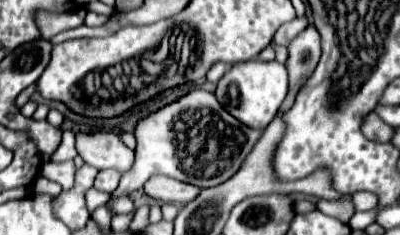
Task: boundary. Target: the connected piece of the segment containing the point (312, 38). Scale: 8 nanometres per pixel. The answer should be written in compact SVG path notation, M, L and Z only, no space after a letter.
M309 25L289 43L287 73L291 89L299 89L313 75L321 57L321 37L319 31Z

